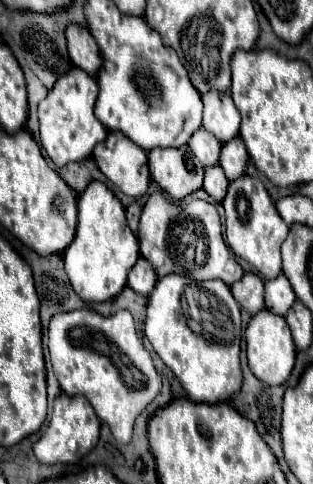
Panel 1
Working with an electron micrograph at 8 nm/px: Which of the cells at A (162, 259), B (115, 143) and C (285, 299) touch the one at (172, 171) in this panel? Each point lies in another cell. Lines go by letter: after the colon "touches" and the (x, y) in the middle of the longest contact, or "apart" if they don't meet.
A: touches (173, 198)
B: touches (148, 166)
C: apart

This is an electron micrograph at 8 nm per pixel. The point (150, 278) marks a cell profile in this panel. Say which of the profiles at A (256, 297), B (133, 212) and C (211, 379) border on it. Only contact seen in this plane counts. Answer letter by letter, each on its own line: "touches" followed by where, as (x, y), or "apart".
A: apart
B: apart
C: touches (153, 287)

